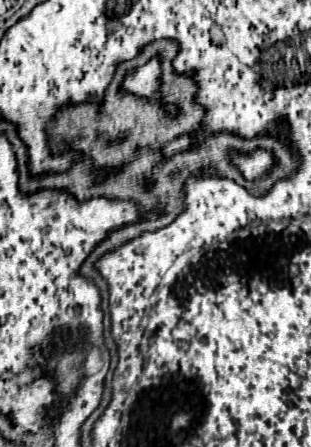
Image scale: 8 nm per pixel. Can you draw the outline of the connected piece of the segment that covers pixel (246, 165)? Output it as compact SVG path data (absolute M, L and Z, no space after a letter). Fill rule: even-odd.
M258 150L254 156L234 156L234 164L242 170L244 178L254 180L268 172L270 166L274 166L274 160L268 152Z

